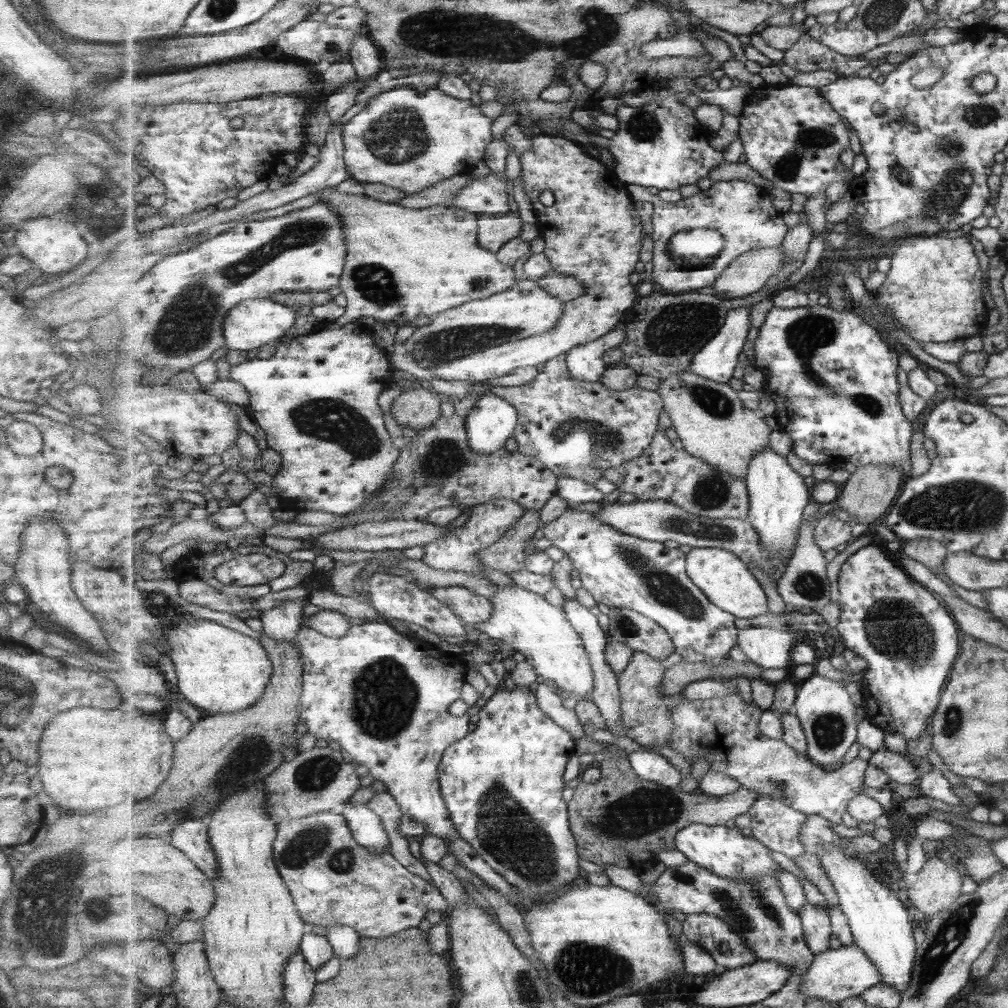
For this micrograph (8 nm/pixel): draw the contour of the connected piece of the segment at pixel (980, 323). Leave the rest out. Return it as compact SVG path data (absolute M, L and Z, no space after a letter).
M937 235L906 238L891 248L891 268L877 291L877 300L892 310L897 322L920 342L949 342L979 336L987 325L989 309L983 301L983 270L969 236L956 238Z

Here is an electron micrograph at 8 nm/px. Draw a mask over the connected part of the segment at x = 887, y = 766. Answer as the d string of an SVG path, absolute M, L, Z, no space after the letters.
M885 748L873 752L868 761L873 766L884 770L895 782L901 784L912 784L921 777L921 772L917 771L916 766L907 756Z

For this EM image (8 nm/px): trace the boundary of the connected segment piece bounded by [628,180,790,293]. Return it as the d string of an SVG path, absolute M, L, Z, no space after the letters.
M745 180L715 181L709 190L701 190L698 194L681 198L675 203L661 200L643 186L629 185L628 190L634 201L648 201L654 204L651 236L654 242L652 276L654 284L664 292L688 293L707 286L713 287L714 282L718 281L735 259L753 249L778 247L783 244L790 231L783 220L783 212L777 211L773 206L773 198L768 190Z

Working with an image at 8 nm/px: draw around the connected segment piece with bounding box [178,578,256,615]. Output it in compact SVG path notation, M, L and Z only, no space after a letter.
M194 578L179 583L178 593L187 603L205 607L219 612L247 612L254 615L252 608L255 599L249 597L227 597L204 580Z

